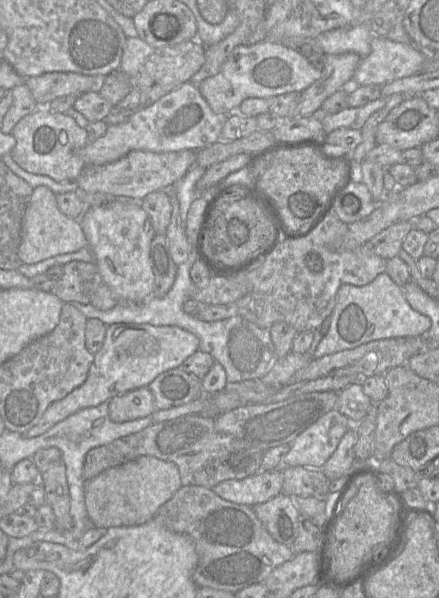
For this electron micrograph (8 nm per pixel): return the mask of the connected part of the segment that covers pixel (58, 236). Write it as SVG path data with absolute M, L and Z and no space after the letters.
M46 186L33 189L21 227L19 257L24 264L35 264L54 256L74 253L88 247L79 220L64 215L58 208L56 194Z

